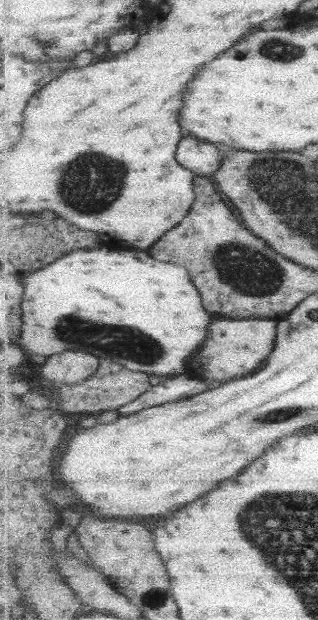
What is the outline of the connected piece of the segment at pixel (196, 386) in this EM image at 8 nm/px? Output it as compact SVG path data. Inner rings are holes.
M179 375L175 379L163 379L161 385L151 386L143 395L135 401L118 408L121 415L133 415L137 411L143 411L157 405L172 401L181 401L191 395L203 393L209 389L209 383L203 379L193 379L189 375Z

